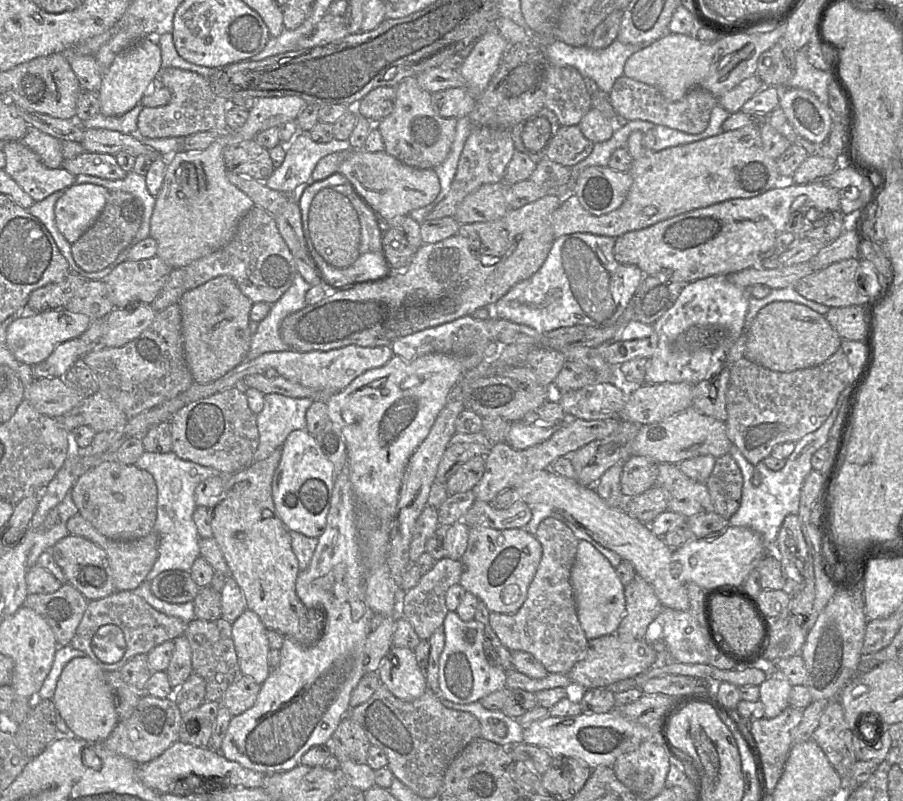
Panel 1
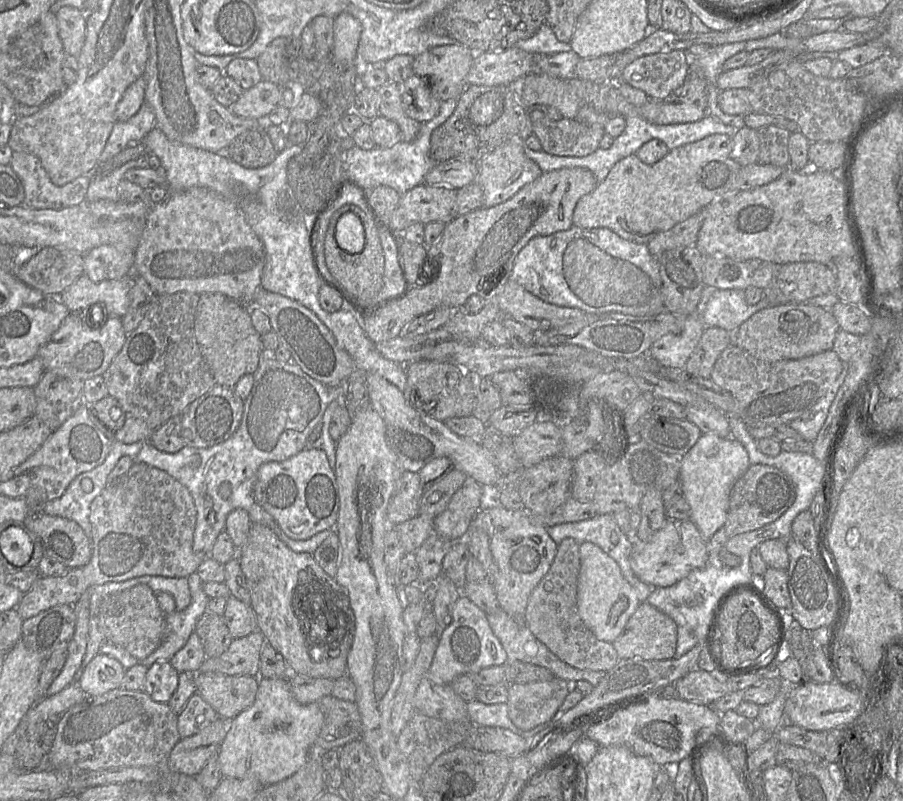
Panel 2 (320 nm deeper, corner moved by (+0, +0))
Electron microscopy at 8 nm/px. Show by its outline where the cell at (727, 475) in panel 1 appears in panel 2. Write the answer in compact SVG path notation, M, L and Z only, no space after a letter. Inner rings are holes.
M765 464L750 465L731 489L727 519L723 526L726 535L734 537L774 522L793 504L795 496L794 483L784 472Z

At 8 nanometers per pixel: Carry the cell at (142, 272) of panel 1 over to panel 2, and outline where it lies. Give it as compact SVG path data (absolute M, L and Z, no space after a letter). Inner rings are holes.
M84 273L75 280L60 295L60 301L68 308L70 313L85 312L92 316L95 310L103 309L104 316L107 318L122 318L130 304L130 291L132 288L131 278L103 280L101 282L92 282Z

